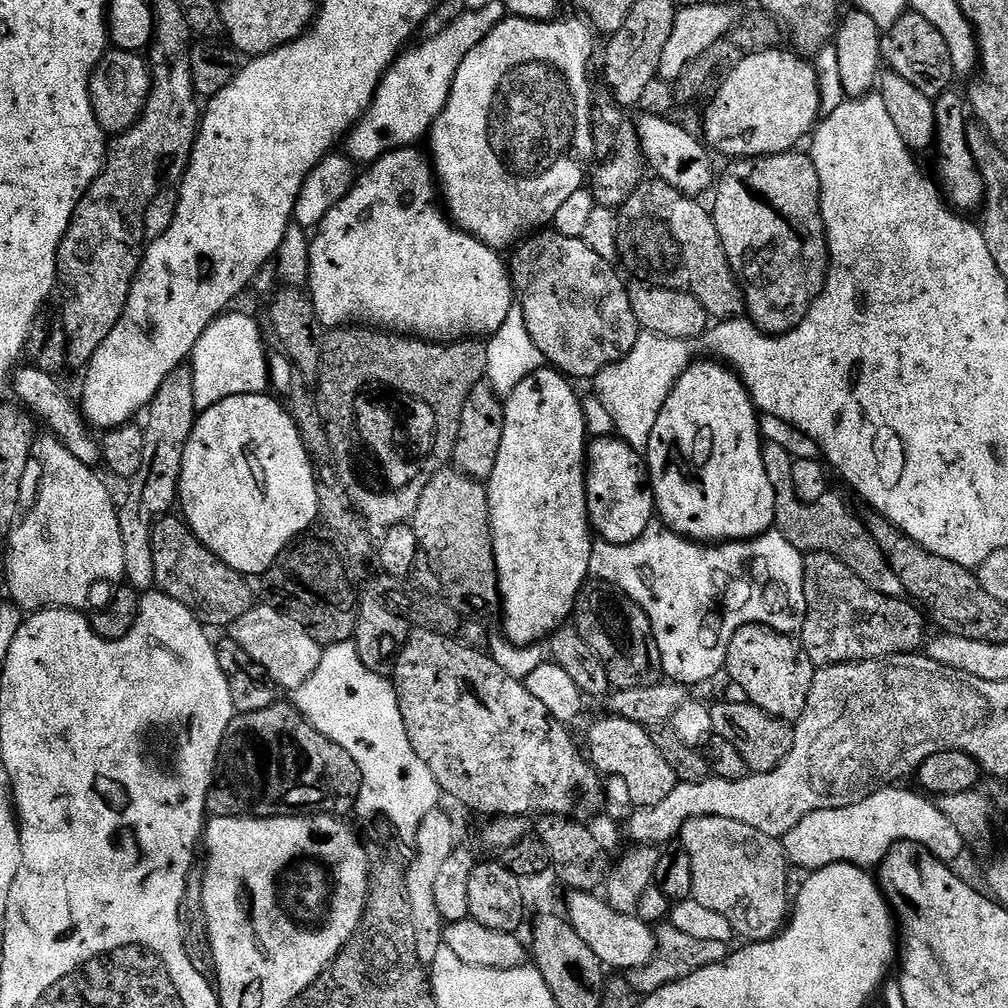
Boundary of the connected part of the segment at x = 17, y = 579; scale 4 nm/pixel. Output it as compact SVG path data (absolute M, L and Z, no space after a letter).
M44 434L38 440L38 456L40 452L40 468L44 473L40 476L40 489L36 492L36 501L32 504L32 509L28 513L23 513L22 519L8 533L6 547L8 547L8 557L4 560L4 572L8 575L8 592L11 603L18 605L25 613L42 612L45 608L66 608L69 610L84 610L88 604L88 599L92 596L92 587L100 584L103 580L120 580L125 579L124 567L126 566L126 558L122 550L122 530L120 529L120 514L118 511L117 501L112 501L112 496L108 493L108 488L95 476L93 469L87 464L78 462L78 458L74 458L74 454L70 454L70 450L66 450L66 446L61 444L55 436Z

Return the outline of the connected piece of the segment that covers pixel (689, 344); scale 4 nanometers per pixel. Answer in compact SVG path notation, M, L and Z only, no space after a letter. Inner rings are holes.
M641 331L638 342L634 342L634 350L630 350L630 354L626 354L626 358L606 366L606 370L602 370L594 377L596 396L600 399L605 414L612 419L612 424L616 427L615 435L619 439L625 440L634 451L641 454L647 453L650 446L650 434L654 430L654 422L658 422L658 414L662 410L662 406L666 406L666 398L670 398L678 378L682 378L685 370L694 363L695 356L692 355L696 352L696 346L691 340L662 338L653 332Z

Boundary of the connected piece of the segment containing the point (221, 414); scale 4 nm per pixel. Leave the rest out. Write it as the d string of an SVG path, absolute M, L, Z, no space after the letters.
M258 392L226 398L197 415L194 430L186 442L178 493L179 507L184 507L183 519L226 566L238 570L245 578L263 577L285 548L303 537L312 523L317 523L318 477L312 473L312 467L314 461L279 400Z

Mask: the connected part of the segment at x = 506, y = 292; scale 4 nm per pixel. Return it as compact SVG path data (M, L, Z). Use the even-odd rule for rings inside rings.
M419 147L395 148L382 158L367 165L359 173L352 189L326 214L318 231L311 237L309 250L309 272L306 283L307 291L312 297L312 305L325 329L335 330L341 326L371 326L402 336L416 337L433 342L455 342L465 338L488 338L506 321L506 316L514 303L514 289L509 269L500 261L501 253L488 248L480 240L475 240L469 232L461 232L446 215L445 209L438 203L438 188L434 183L434 168L429 157L420 153Z

